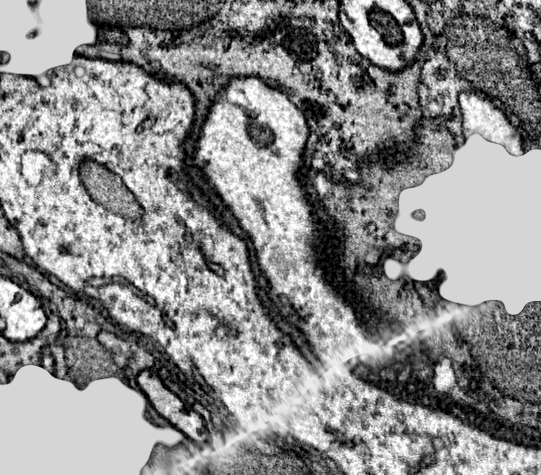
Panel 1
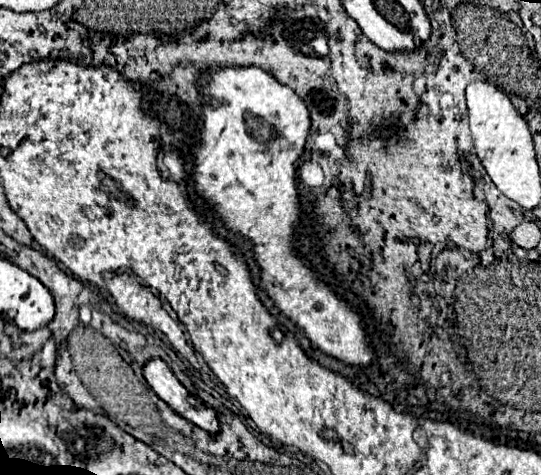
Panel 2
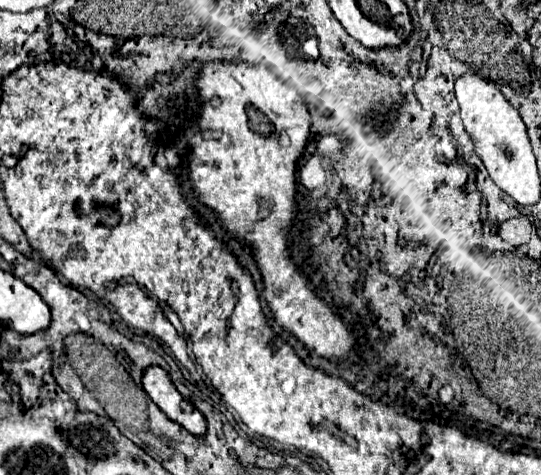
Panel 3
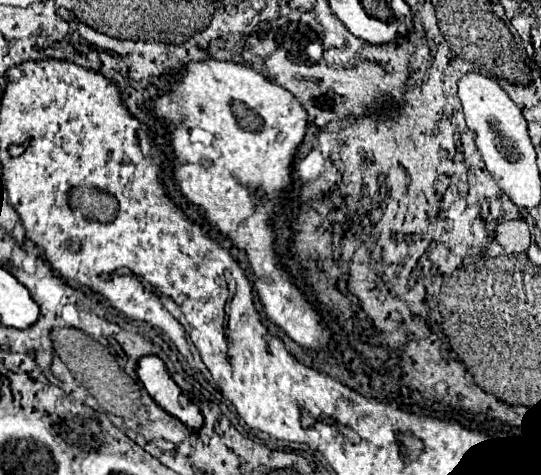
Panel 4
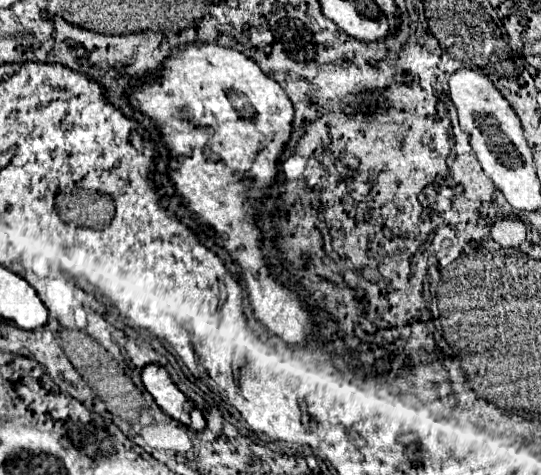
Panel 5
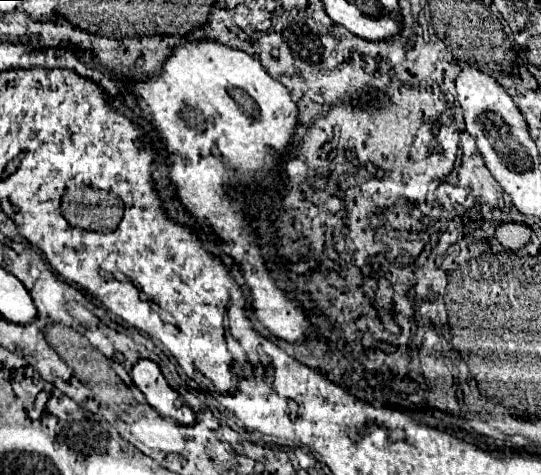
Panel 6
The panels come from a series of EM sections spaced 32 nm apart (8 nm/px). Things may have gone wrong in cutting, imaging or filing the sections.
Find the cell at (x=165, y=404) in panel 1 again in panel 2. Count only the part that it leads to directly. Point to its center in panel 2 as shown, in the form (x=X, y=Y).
(x=159, y=376)

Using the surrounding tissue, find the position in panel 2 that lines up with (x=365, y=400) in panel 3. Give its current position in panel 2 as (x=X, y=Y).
(x=364, y=400)

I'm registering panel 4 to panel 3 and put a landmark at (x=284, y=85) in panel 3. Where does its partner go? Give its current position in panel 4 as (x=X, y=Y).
(x=275, y=86)

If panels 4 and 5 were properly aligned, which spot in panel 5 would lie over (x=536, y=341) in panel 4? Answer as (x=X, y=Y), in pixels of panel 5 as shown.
(x=530, y=336)

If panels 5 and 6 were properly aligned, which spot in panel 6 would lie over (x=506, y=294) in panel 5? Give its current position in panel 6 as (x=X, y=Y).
(x=513, y=297)

